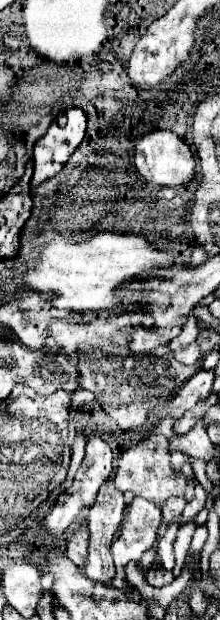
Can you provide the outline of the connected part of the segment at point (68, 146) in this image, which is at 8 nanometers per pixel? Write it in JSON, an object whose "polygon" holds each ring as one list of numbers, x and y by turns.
{"polygon":[[70,108,56,116,46,134,34,144,34,176,32,186,52,178,68,162,86,132,86,112]]}

